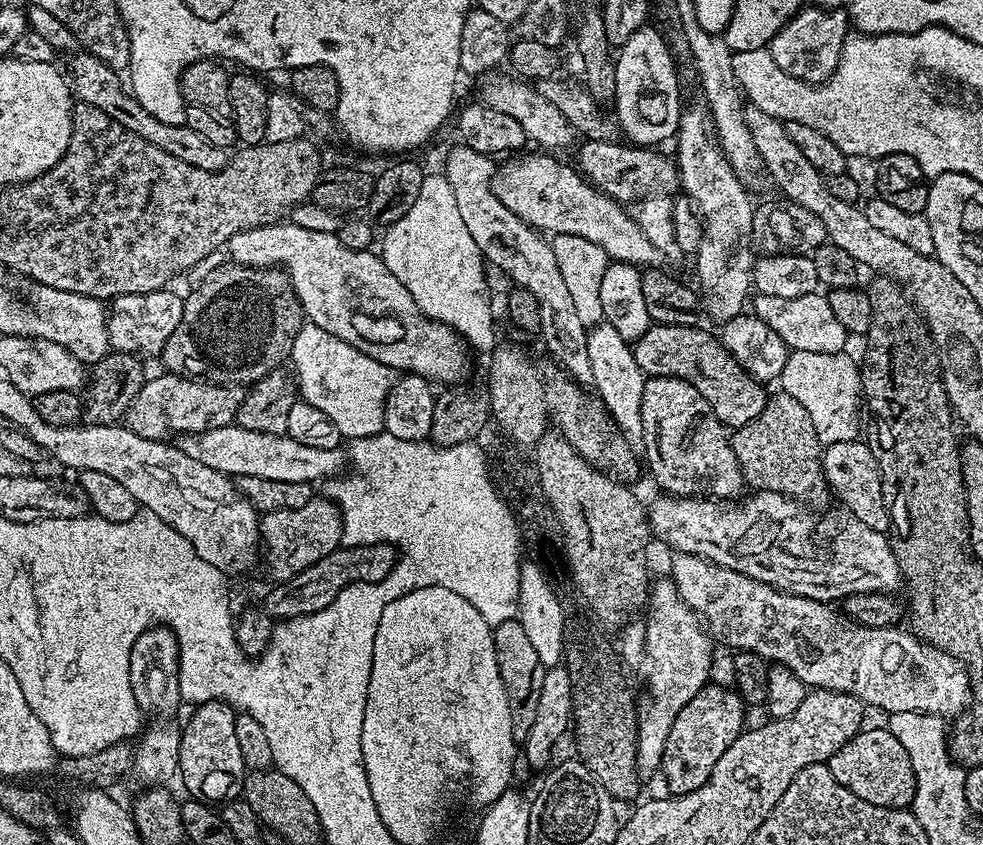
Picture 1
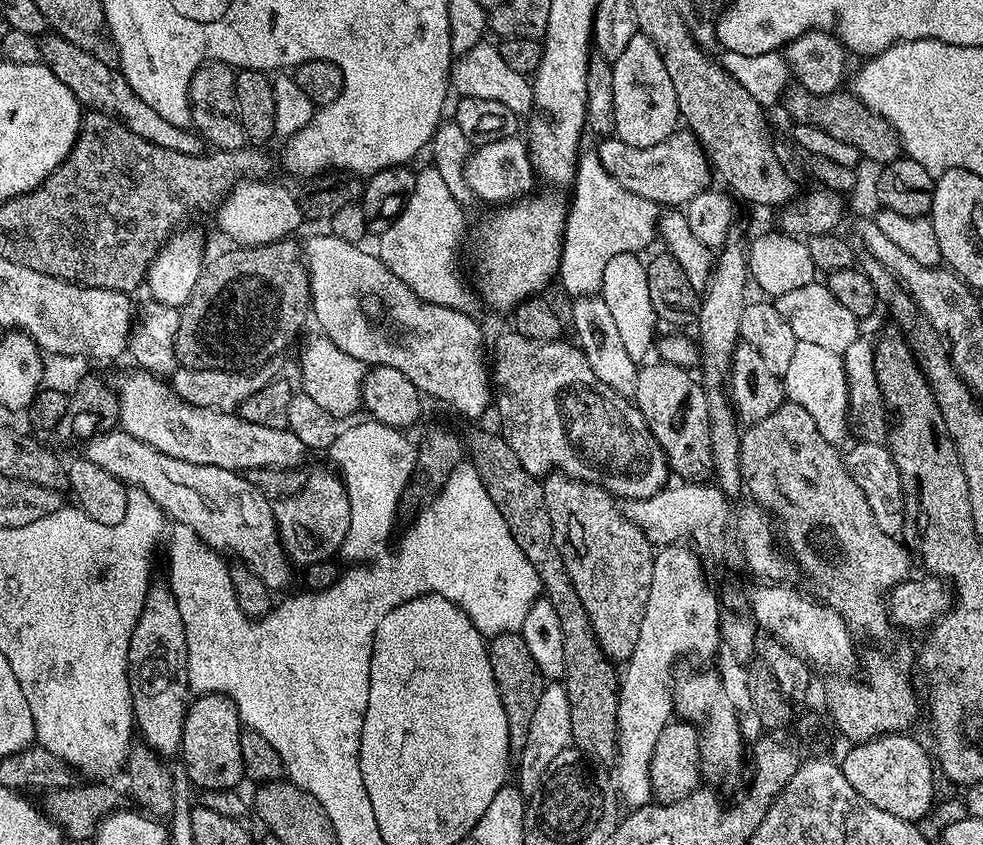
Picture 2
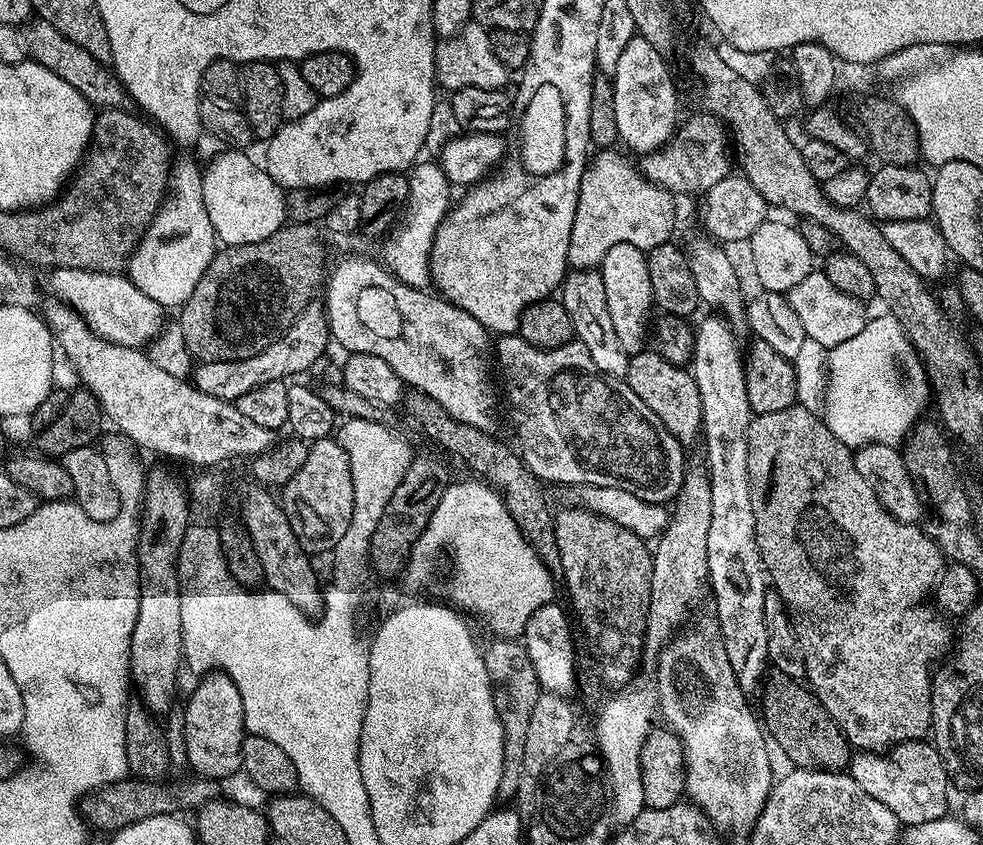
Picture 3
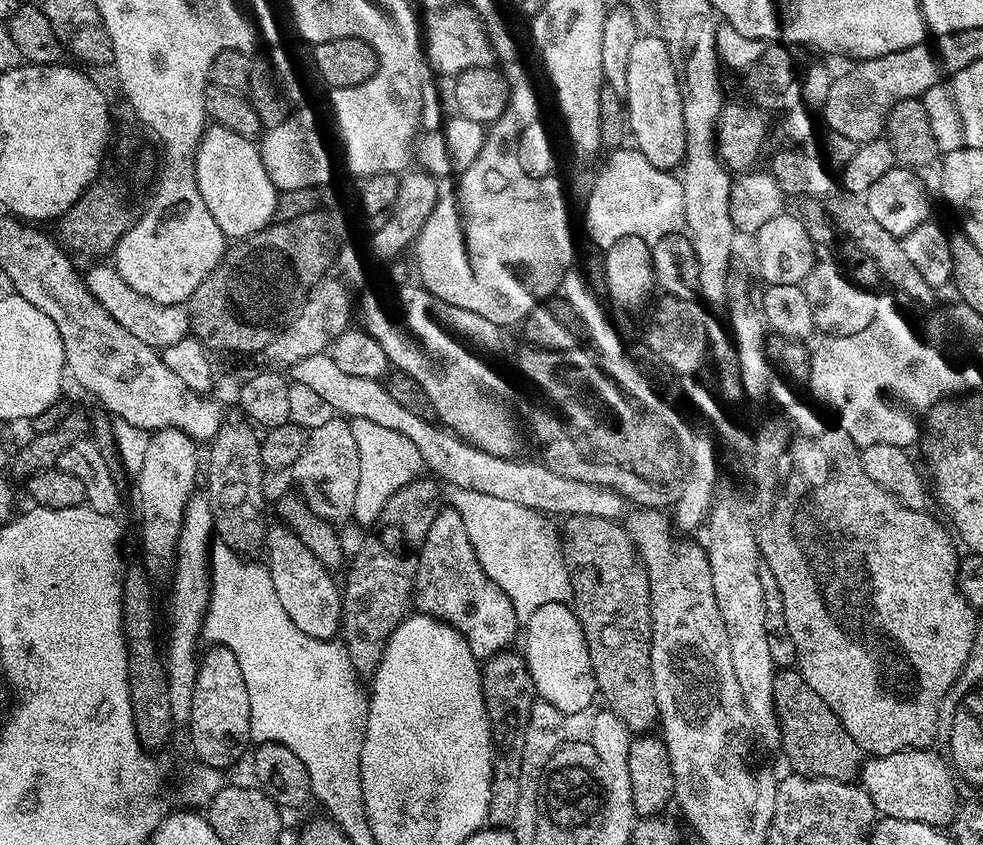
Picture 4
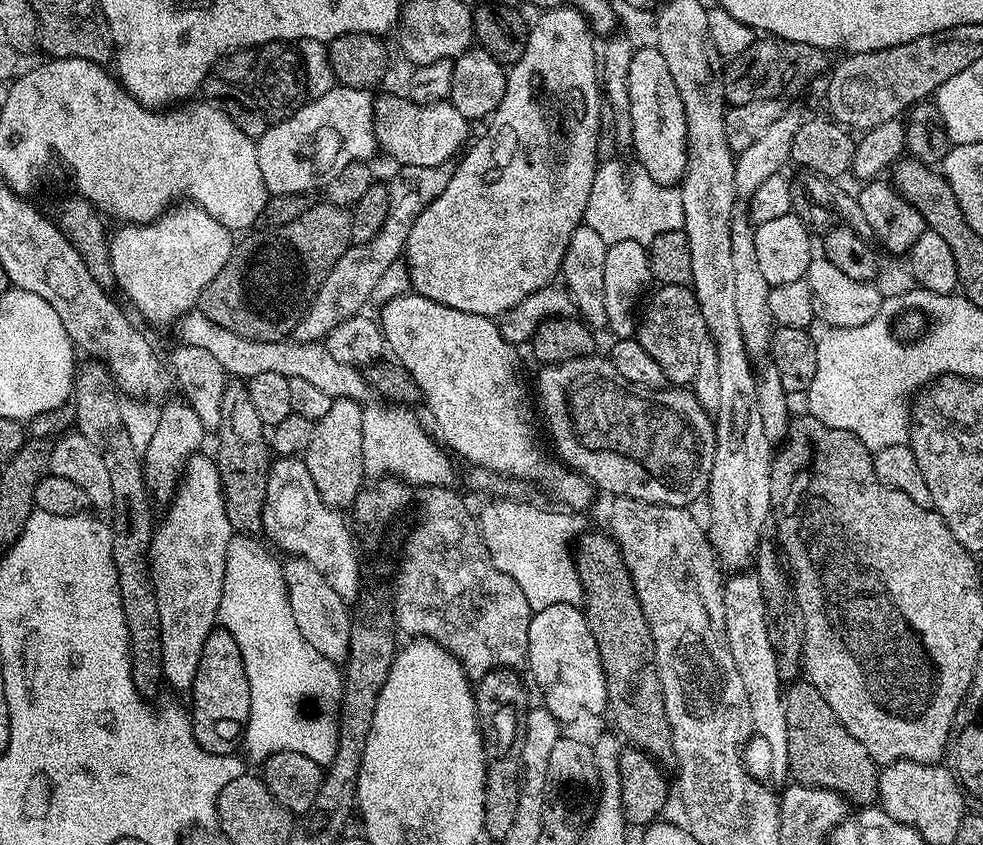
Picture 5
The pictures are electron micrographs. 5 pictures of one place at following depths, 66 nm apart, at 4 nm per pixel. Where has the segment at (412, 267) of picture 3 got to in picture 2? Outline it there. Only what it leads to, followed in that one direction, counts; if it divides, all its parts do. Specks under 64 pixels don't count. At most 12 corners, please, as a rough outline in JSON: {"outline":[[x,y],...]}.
{"outline":[[416,172],[376,253],[424,301],[473,313],[456,246],[463,205]]}

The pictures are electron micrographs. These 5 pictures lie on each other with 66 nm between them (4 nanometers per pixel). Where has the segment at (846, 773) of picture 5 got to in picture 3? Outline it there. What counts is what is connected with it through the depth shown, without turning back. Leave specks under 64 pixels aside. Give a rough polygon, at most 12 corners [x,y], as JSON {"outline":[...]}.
{"outline":[[763,681],[759,711],[796,768],[840,770],[848,739],[811,687]]}

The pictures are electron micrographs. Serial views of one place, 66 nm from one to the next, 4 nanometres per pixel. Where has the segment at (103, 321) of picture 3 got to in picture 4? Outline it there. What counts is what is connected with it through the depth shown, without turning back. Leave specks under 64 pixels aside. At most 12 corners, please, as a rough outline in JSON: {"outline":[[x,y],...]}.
{"outline":[[113,265],[83,281],[122,328],[163,350],[187,337],[183,305],[138,294]]}

